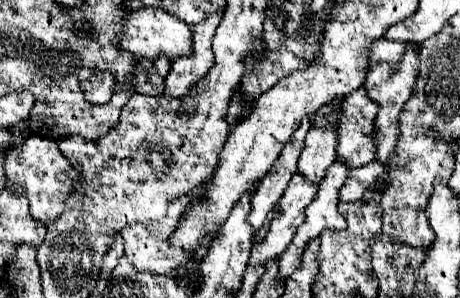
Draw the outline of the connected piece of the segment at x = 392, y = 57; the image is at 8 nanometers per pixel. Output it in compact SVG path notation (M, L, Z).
M378 38L376 42L372 42L372 48L370 48L370 66L380 64L380 62L396 64L406 54L406 50L420 52L420 46L412 44L412 42L408 44L408 42L394 42L394 40Z

